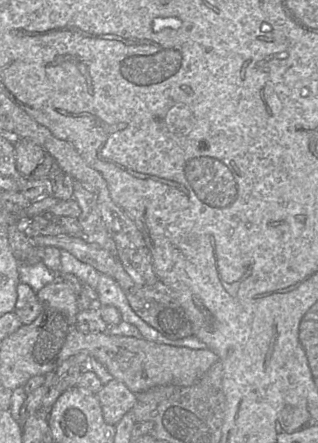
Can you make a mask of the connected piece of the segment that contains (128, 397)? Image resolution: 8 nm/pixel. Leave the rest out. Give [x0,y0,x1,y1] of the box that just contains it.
[97,378,137,426]

